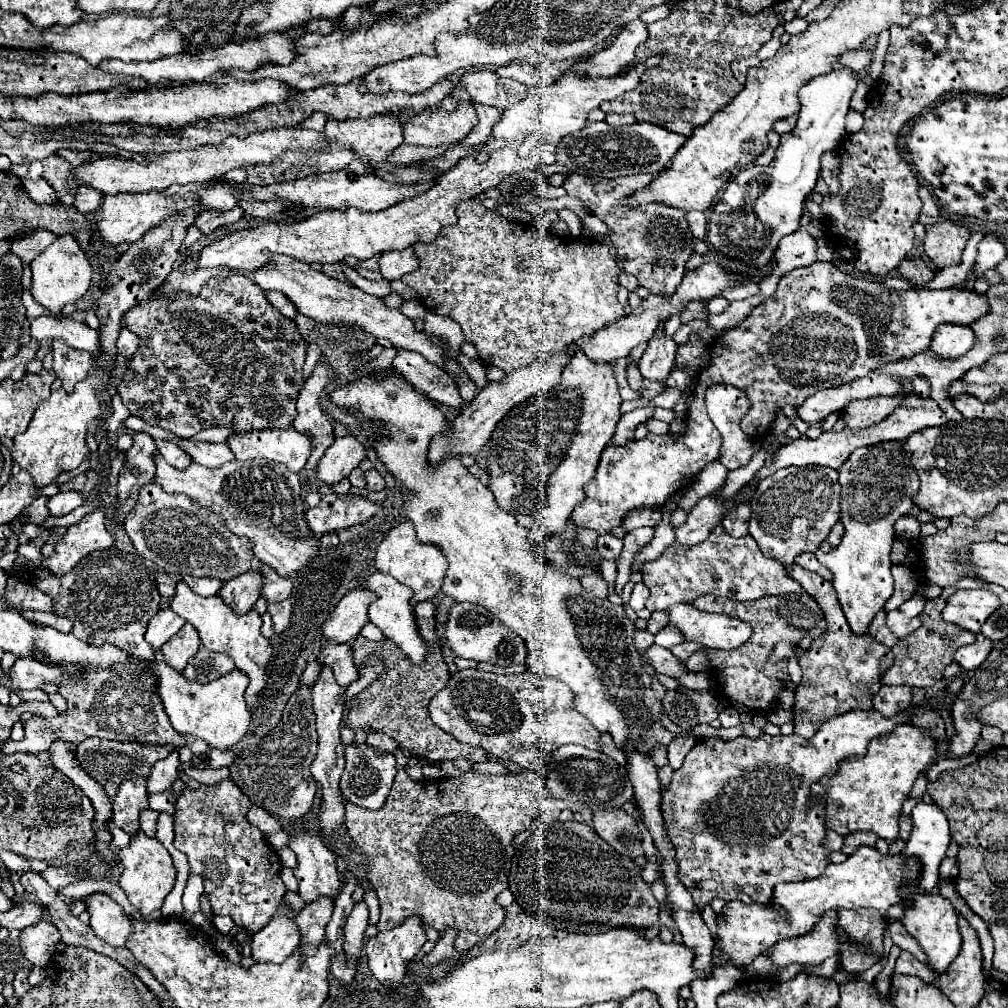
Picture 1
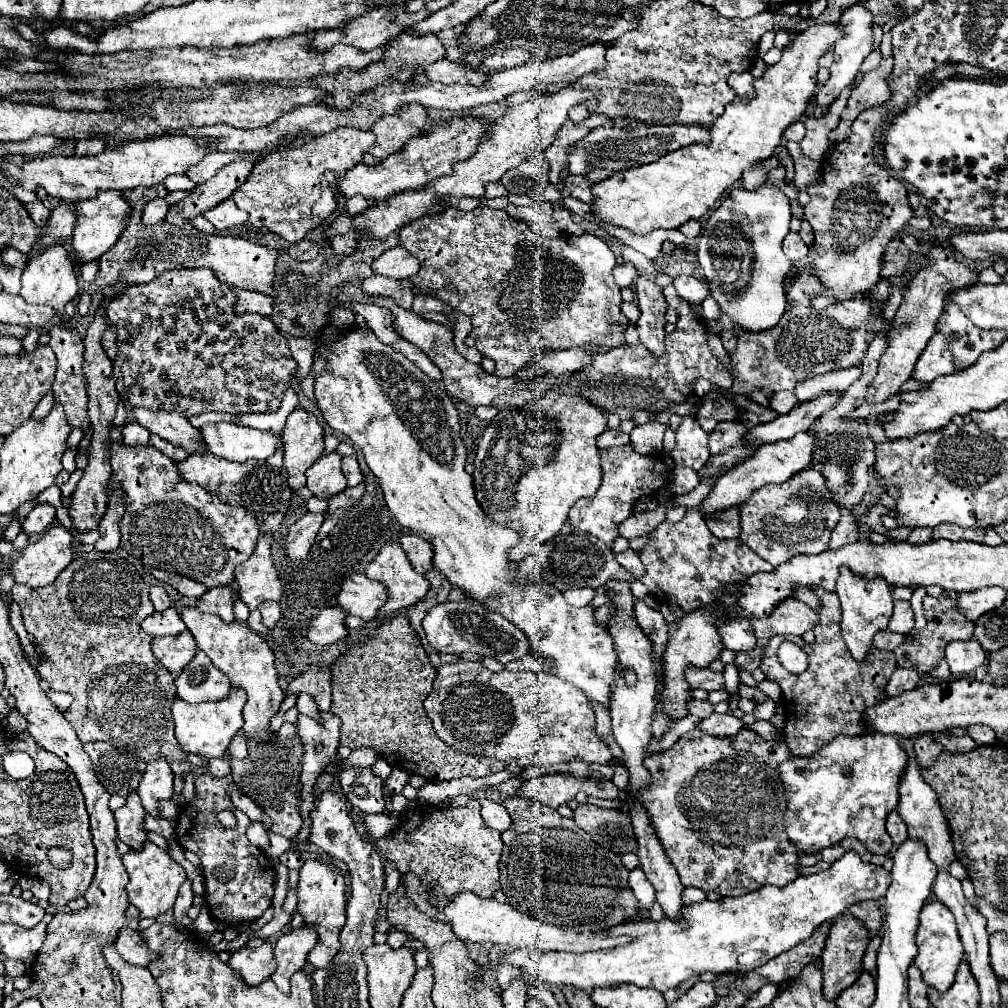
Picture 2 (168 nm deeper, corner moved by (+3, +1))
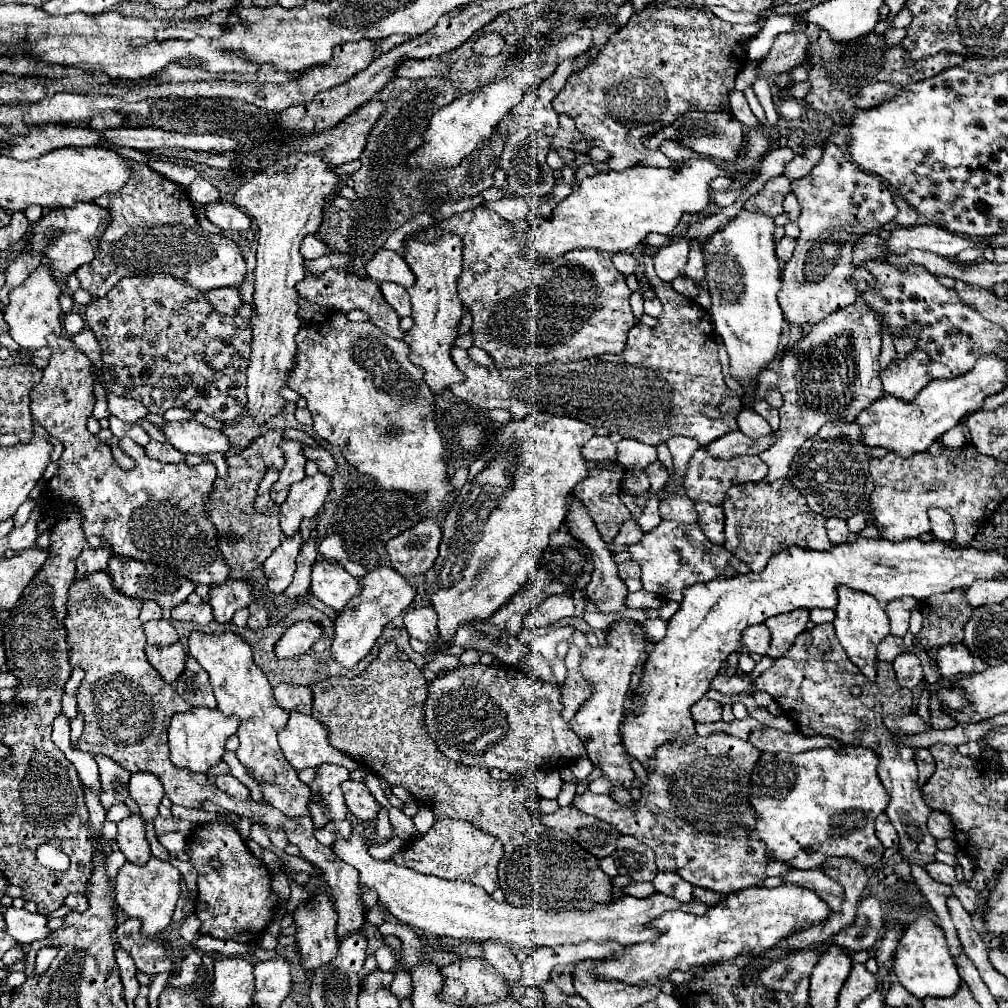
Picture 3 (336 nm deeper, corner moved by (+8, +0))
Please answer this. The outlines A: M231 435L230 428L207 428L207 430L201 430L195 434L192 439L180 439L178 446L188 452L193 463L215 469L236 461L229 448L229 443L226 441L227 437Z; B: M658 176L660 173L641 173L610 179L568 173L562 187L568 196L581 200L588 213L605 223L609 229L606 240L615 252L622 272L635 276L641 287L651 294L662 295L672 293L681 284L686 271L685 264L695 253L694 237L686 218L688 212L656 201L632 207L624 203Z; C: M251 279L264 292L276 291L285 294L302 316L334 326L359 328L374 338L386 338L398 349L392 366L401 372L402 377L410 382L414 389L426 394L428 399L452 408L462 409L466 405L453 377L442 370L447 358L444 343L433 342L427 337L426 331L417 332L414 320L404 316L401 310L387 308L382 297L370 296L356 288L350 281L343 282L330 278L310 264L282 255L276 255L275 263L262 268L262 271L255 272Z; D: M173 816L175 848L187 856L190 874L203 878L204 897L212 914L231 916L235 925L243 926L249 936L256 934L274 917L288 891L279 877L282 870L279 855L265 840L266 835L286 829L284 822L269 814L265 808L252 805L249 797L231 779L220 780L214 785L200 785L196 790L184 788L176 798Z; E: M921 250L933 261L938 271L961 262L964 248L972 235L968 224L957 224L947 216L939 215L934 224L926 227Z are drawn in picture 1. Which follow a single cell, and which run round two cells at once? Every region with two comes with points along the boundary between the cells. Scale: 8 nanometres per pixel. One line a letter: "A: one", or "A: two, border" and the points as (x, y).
A: two, border (193, 438), (195, 441), (226, 441)
B: one
C: two, border (398, 349), (404, 348), (417, 351), (429, 361), (441, 367)
D: two, border (251, 804), (248, 808), (246, 819), (265, 835)
E: one

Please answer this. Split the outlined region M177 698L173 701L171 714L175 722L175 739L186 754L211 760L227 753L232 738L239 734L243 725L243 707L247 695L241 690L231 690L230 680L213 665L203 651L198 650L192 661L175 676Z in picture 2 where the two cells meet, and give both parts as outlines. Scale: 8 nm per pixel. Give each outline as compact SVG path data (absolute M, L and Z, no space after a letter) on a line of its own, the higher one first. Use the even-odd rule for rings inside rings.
M198 650L192 661L175 676L177 698L186 703L219 702L230 694L227 675L213 665L203 651Z
M230 690L230 694L219 702L191 704L176 698L171 707L171 714L175 722L174 735L179 747L182 747L186 754L194 753L207 760L223 757L232 738L239 734L245 723L243 707L246 701L247 695L241 690Z

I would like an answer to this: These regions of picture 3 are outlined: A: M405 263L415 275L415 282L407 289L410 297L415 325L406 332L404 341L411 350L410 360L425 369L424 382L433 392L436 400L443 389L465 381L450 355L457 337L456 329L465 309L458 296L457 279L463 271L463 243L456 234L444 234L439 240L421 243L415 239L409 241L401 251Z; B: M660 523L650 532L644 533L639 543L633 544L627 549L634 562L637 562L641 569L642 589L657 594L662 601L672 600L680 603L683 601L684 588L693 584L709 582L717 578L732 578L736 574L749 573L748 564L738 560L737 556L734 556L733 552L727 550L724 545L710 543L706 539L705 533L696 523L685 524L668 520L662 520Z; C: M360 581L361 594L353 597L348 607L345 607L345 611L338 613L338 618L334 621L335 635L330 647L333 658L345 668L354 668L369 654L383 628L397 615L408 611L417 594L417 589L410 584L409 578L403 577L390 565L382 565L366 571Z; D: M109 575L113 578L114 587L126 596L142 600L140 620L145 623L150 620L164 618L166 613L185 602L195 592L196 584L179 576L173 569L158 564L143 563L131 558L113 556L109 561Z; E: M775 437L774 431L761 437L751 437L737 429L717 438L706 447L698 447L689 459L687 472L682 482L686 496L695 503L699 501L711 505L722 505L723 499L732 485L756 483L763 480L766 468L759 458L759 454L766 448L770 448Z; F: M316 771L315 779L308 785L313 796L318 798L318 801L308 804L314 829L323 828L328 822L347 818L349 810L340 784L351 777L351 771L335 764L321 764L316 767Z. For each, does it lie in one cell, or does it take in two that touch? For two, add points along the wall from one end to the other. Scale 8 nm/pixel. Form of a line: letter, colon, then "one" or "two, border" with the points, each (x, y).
A: one
B: one
C: one
D: two, border (142, 601), (152, 599), (165, 613)
E: two, border (706, 447), (707, 451), (716, 458), (726, 459), (740, 454), (758, 455)
F: one

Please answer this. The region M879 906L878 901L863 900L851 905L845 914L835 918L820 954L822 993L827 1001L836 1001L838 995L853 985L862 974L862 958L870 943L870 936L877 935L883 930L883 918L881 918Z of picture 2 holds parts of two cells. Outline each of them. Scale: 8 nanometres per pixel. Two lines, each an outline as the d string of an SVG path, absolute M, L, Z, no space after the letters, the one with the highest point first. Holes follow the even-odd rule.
M863 900L848 907L847 914L851 918L862 922L863 927L869 931L870 936L877 935L883 930L883 918L879 911L880 903L875 900Z
M847 913L835 918L835 922L832 924L829 934L827 934L823 951L820 954L820 961L822 961L820 968L822 973L822 993L827 1001L836 1001L836 998L844 989L858 980L858 976L863 971L862 958L869 943L869 931L866 930L866 927L863 927L862 922L859 922L858 919L851 918Z

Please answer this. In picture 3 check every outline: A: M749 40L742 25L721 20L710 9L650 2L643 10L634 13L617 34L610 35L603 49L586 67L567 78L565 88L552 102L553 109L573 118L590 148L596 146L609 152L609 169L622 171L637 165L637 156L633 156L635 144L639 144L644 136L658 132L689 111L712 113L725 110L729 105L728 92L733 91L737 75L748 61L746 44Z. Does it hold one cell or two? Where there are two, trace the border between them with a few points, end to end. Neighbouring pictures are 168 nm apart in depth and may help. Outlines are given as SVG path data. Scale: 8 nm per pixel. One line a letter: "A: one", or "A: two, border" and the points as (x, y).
A: one

